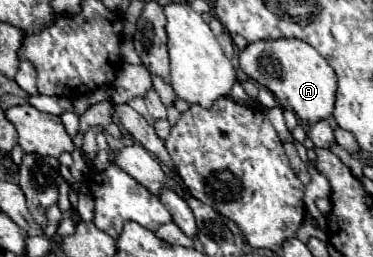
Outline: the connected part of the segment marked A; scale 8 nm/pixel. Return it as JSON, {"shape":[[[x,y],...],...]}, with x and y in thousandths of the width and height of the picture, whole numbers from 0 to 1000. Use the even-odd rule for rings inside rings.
{"shape":[[[756,144],[670,167],[643,198],[643,268],[670,307],[718,339],[751,416],[777,416],[799,463],[820,479],[874,463],[895,432],[901,284],[836,175],[820,175],[804,152]]]}

